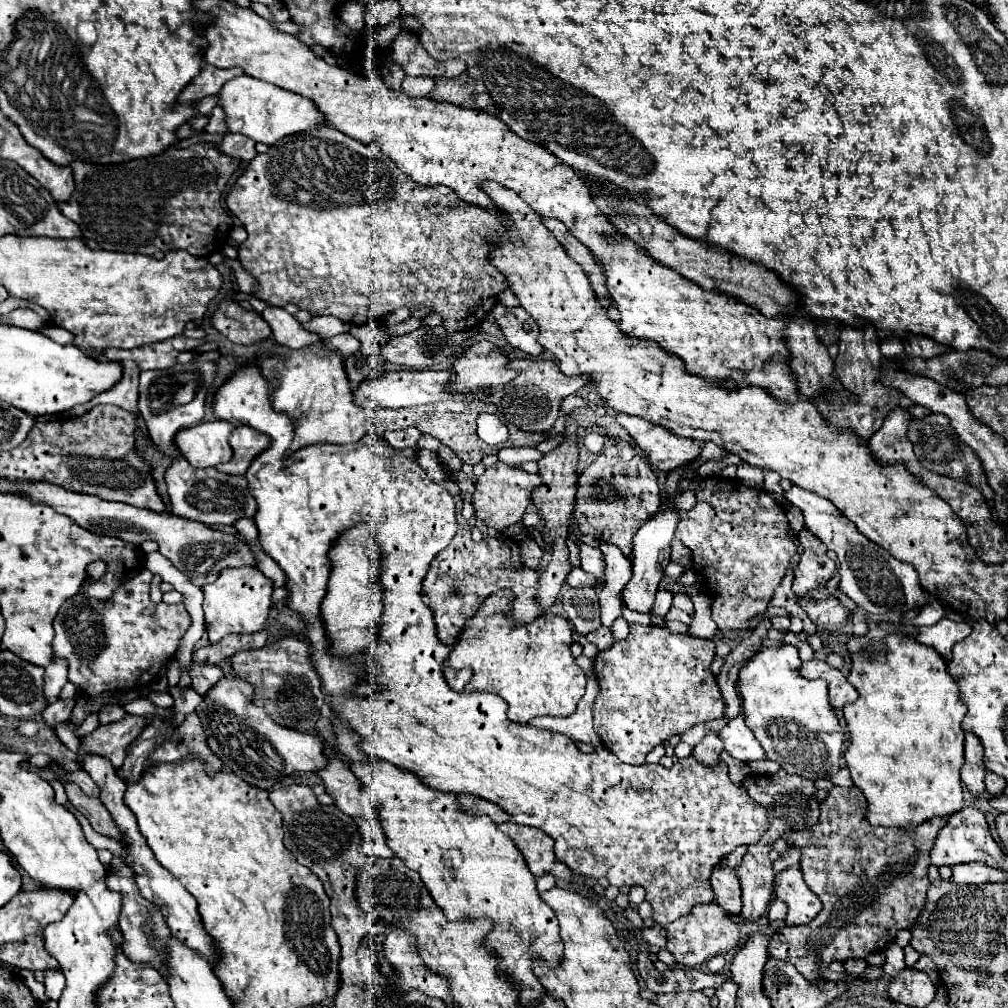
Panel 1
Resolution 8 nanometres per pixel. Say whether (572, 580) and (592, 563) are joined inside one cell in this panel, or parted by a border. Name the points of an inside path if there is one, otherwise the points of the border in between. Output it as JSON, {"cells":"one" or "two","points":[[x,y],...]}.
{"cells":"two","points":[[580,568],[583,569],[583,571],[590,573],[590,576],[594,576],[594,578],[596,578],[596,583],[593,586]]}

